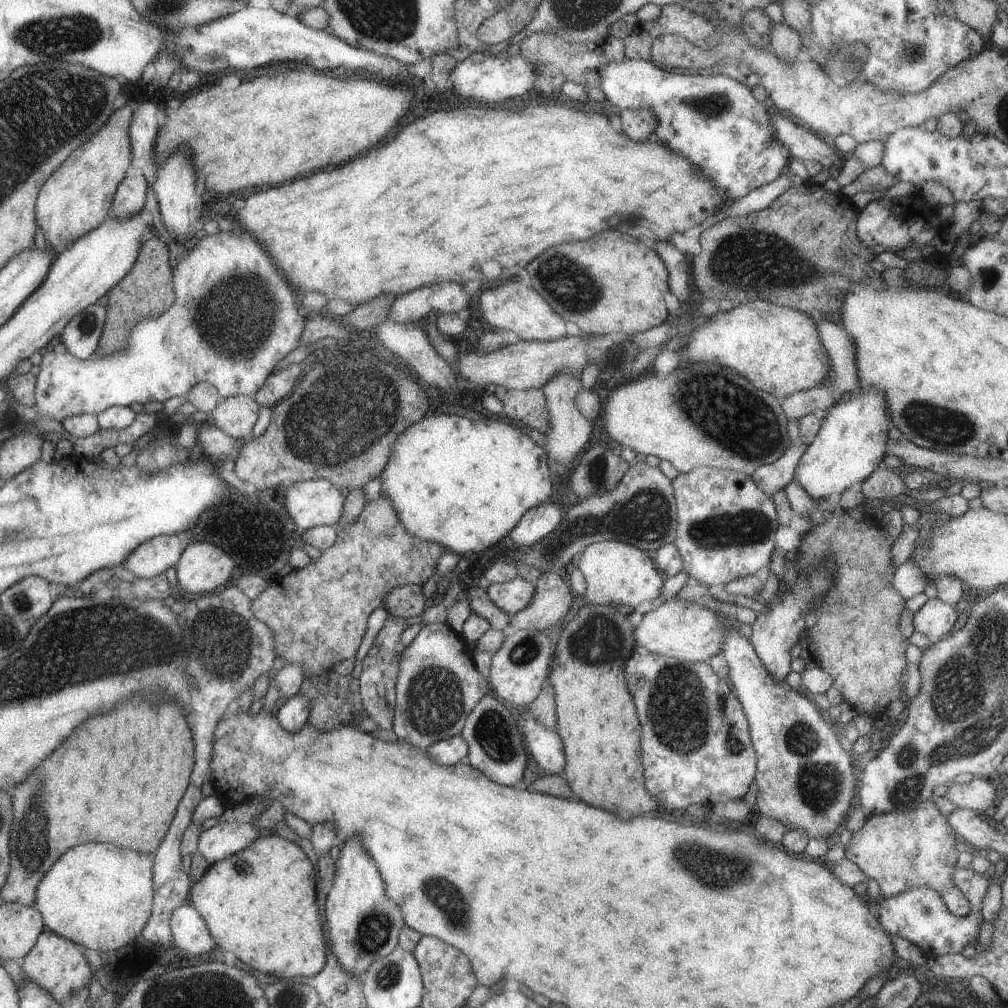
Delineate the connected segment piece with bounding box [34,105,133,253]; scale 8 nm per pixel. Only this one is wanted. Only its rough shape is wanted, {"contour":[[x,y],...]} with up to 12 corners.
{"contour":[[114,110],[41,185],[56,253],[109,214],[130,165],[132,112]]}

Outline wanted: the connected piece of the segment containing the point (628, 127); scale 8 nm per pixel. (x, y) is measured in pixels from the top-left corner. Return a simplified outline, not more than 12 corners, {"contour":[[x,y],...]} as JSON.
{"contour":[[620,109],[621,133],[651,138],[658,122],[647,109]]}

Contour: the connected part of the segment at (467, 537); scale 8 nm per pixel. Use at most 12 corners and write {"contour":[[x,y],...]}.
{"contour":[[437,410],[378,474],[410,534],[456,555],[551,496],[546,450]]}

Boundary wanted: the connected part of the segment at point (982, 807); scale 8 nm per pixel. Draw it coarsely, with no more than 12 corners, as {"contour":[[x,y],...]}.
{"contour":[[950,782],[943,796],[955,808],[979,814],[998,803],[996,783]]}

